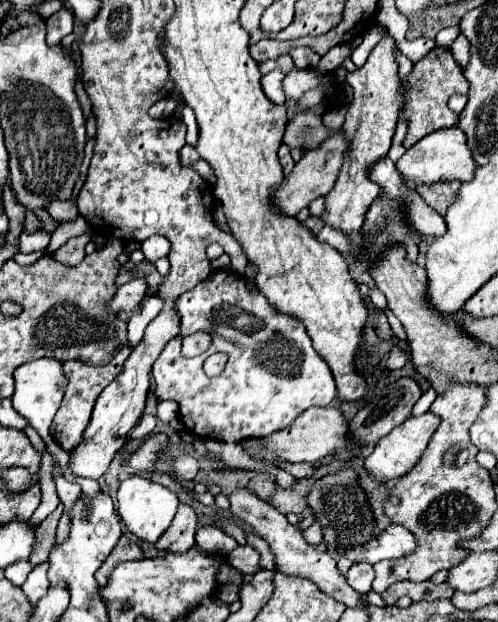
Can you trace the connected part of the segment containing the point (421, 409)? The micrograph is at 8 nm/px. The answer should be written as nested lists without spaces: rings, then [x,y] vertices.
[[[428,388],[420,398],[418,398],[418,402],[414,404],[414,408],[412,408],[412,414],[424,414],[428,408],[430,408],[430,402],[434,402],[434,390],[432,388]]]

